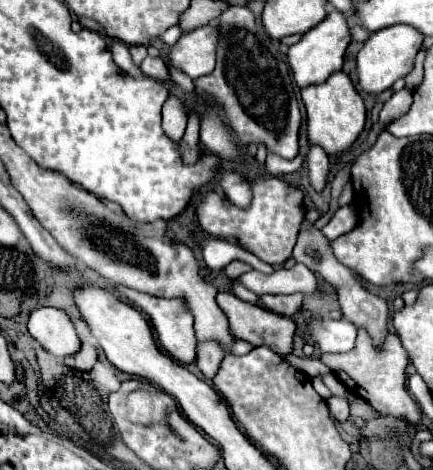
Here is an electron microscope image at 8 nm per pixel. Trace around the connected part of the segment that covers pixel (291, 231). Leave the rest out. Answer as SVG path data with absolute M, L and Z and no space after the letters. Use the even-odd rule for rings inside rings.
M268 153L266 173L252 175L252 179L250 179L252 193L254 193L250 207L240 209L232 203L224 203L216 193L206 193L206 195L202 195L202 199L198 203L200 227L212 237L240 241L256 257L260 257L262 261L266 261L270 265L282 265L292 255L292 249L294 249L294 243L296 243L296 237L300 231L300 223L304 219L302 207L300 207L302 191L290 189L282 181L282 177L286 173L300 171L302 163L304 163L302 155L296 155L294 159L284 159L284 157L278 157L276 153Z

